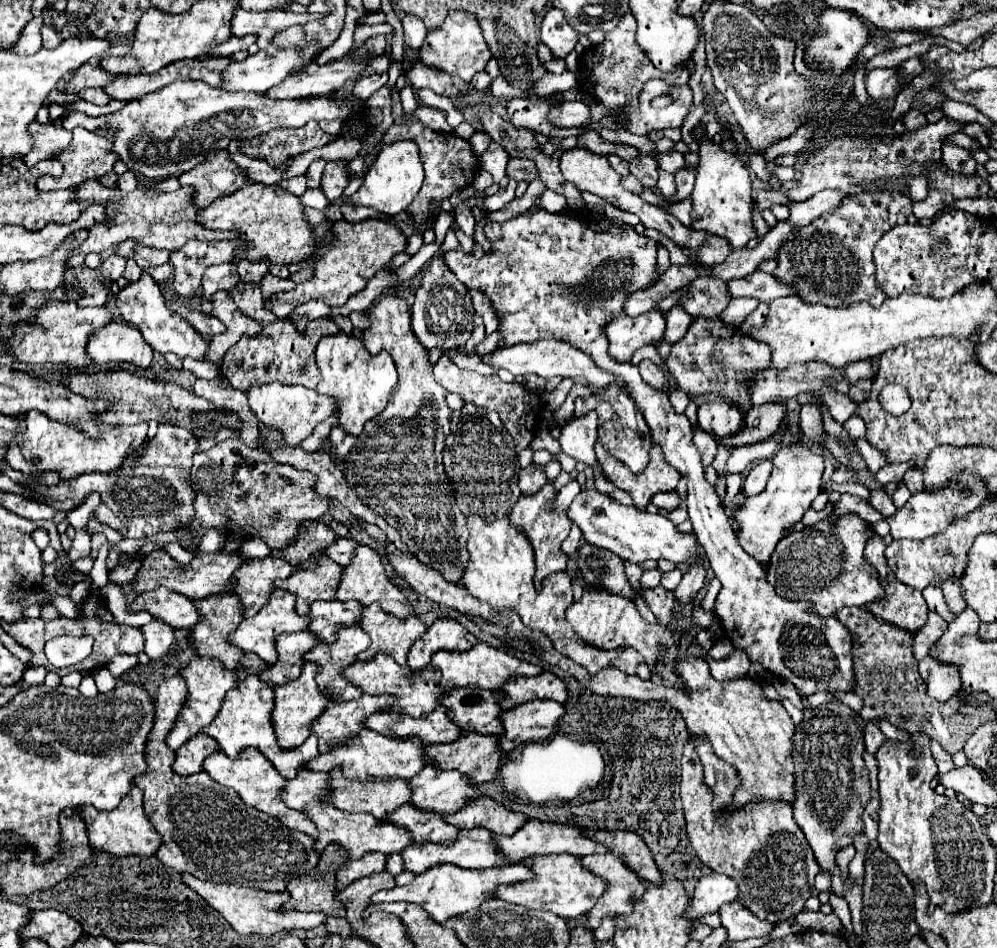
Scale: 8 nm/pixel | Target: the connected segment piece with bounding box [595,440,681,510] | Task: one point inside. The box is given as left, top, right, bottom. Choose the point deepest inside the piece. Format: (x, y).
(659, 476)

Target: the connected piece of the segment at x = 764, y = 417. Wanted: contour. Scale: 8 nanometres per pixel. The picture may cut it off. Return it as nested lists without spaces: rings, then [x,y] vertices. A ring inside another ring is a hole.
[[[773,402],[773,404],[753,406],[743,416],[741,432],[737,432],[737,436],[719,438],[719,444],[727,446],[727,448],[737,448],[737,446],[749,446],[749,444],[769,440],[779,430],[785,414],[787,414],[785,404],[775,404]]]

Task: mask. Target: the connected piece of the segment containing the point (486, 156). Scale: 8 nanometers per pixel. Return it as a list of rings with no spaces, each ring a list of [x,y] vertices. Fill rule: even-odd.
[[[491,142],[489,148],[479,156],[479,160],[481,160],[481,170],[489,172],[493,176],[493,180],[499,182],[499,170],[505,170],[509,154],[499,144]]]

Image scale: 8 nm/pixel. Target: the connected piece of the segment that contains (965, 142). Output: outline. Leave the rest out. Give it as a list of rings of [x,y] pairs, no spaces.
[[[964,132],[951,134],[944,139],[944,142],[953,142],[969,151],[975,151],[981,148],[980,144],[975,142],[974,139]]]

